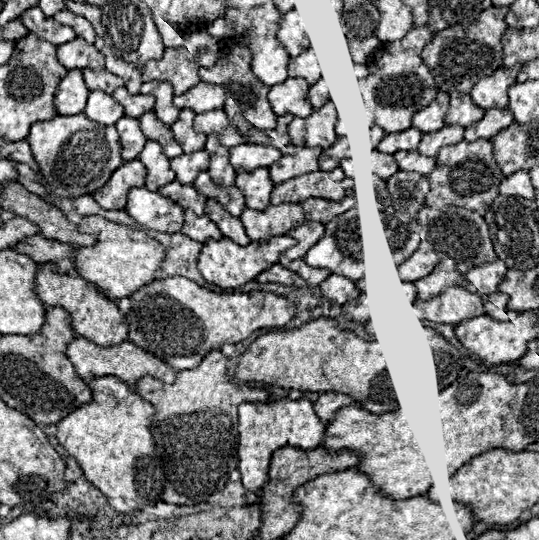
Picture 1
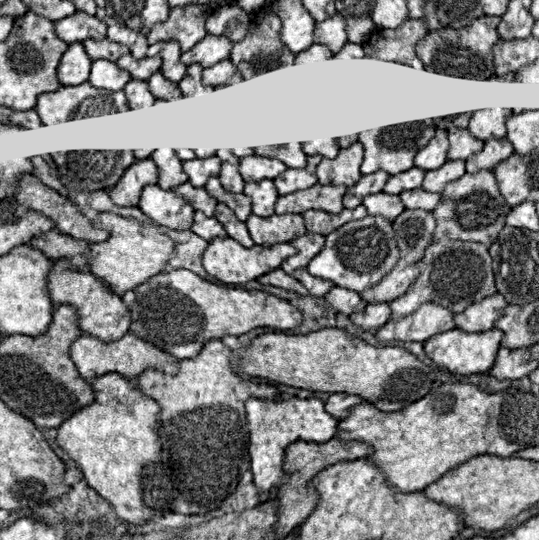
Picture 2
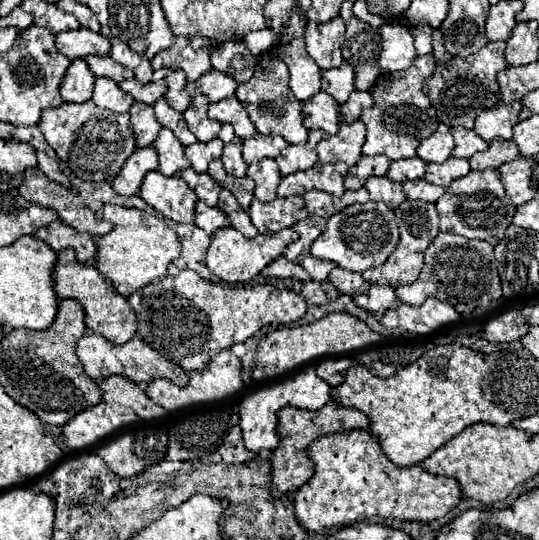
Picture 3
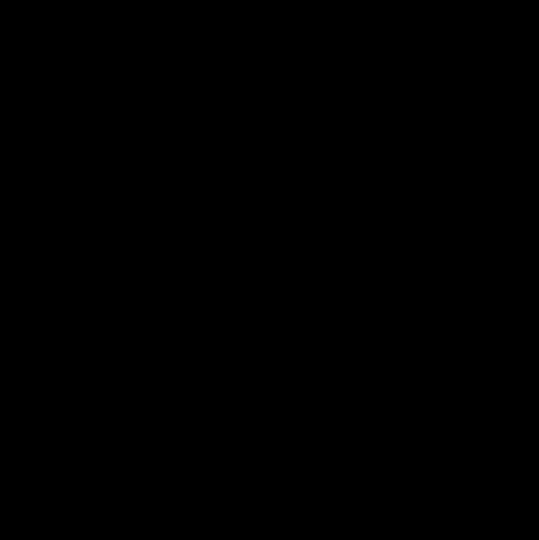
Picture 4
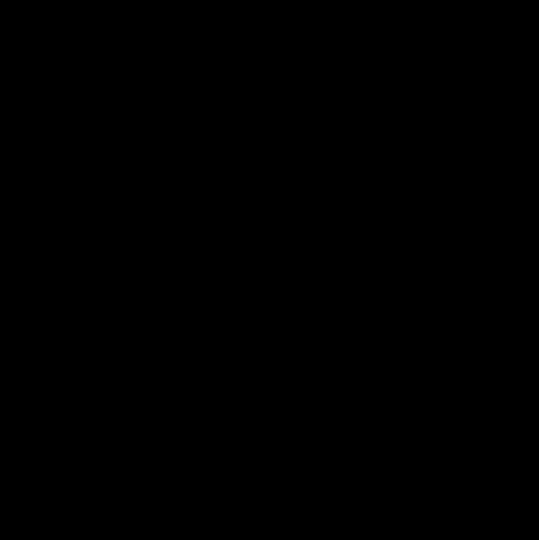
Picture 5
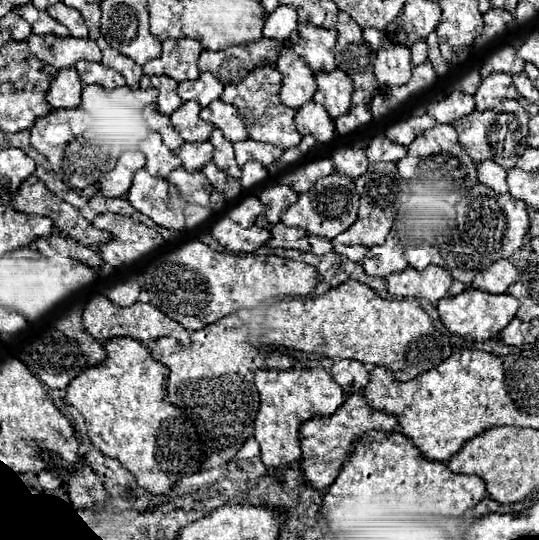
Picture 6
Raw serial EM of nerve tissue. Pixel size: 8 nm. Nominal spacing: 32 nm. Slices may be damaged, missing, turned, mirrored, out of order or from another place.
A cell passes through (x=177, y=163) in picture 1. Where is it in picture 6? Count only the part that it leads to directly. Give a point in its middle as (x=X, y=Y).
(x=193, y=156)

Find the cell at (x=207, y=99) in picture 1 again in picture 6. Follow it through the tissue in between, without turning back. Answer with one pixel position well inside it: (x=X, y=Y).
(x=207, y=88)

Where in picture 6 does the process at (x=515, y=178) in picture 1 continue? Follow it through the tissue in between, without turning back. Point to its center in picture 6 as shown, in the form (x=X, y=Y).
(x=492, y=175)

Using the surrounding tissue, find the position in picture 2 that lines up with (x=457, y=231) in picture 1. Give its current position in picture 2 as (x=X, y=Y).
(x=461, y=266)

